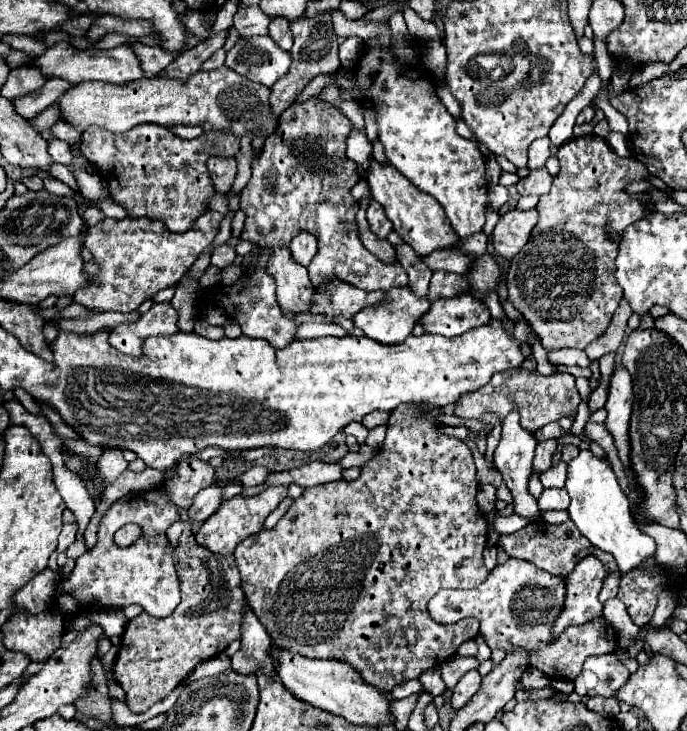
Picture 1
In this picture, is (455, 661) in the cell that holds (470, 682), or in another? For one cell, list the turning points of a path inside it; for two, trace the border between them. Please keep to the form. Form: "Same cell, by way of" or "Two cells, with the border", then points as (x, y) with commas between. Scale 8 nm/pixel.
Two cells, with the border (451, 690), (456, 687), (458, 680), (466, 672), (478, 669)

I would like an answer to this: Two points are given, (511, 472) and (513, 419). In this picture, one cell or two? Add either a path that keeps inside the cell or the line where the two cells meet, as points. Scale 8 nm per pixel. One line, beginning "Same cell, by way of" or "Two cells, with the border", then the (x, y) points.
Same cell, by way of (502, 467)

